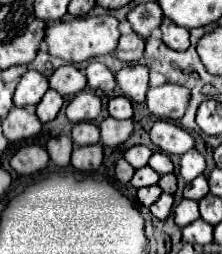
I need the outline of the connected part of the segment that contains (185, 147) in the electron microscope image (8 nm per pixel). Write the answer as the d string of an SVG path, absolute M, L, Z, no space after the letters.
M156 121L150 129L150 139L166 155L184 155L194 147L194 137L172 121Z

